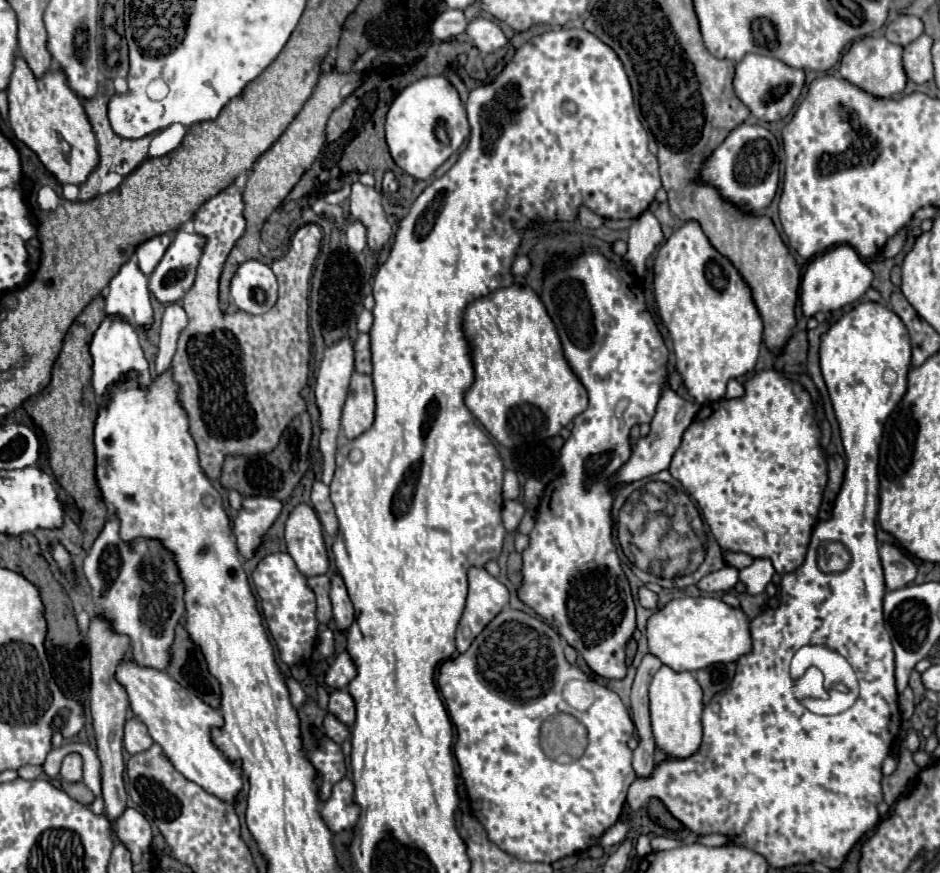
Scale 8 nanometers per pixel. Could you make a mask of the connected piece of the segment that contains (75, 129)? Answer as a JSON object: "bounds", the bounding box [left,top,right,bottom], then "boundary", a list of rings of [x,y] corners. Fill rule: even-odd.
{"bounds":[7,56,97,184],"boundary":[[[17,56],[13,74],[7,86],[9,96],[9,124],[15,136],[25,142],[49,172],[57,176],[61,184],[81,184],[97,164],[97,144],[91,122],[79,96],[69,88],[65,72],[57,66],[45,76],[37,78],[29,64]]]}

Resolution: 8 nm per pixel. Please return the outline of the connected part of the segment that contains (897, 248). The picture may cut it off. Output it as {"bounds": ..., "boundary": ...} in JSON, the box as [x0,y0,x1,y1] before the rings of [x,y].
{"bounds":[883,228,907,258],"boundary":[[[903,228],[903,232],[899,232],[899,236],[895,236],[895,240],[887,242],[887,248],[883,248],[885,258],[895,258],[901,252],[901,248],[905,244],[905,234],[907,234],[907,228]]]}

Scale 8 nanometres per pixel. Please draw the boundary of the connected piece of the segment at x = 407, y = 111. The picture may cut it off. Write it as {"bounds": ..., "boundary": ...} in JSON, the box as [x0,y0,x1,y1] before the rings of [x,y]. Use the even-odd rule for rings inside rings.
{"bounds":[387,76,469,180],"boundary":[[[443,76],[421,78],[409,84],[387,112],[387,144],[395,164],[409,176],[429,180],[433,172],[463,144],[469,136],[465,108],[453,84]]]}

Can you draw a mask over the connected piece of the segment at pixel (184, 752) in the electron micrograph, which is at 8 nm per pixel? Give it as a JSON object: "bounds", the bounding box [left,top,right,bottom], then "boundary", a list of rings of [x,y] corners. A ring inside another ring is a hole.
{"bounds":[115,662,243,806],"boundary":[[[121,662],[115,678],[125,686],[135,716],[147,724],[151,738],[163,748],[171,764],[207,794],[235,806],[239,792],[243,790],[241,760],[229,760],[211,740],[211,728],[223,726],[221,712],[203,704],[199,696],[187,692],[181,684],[175,684],[169,674],[141,668],[135,662]]]}

